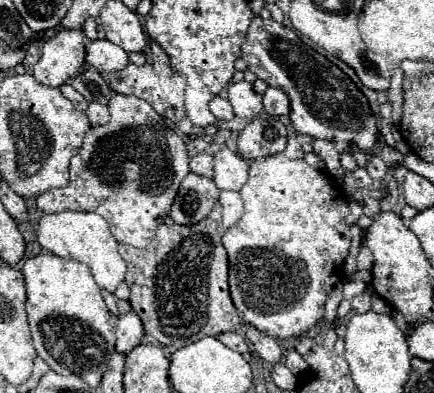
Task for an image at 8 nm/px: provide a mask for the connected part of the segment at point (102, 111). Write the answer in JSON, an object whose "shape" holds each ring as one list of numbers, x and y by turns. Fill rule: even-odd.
{"shape":[[91,102,87,108,87,118,91,126,99,126,99,124,107,124,109,122,109,108,103,102]]}

